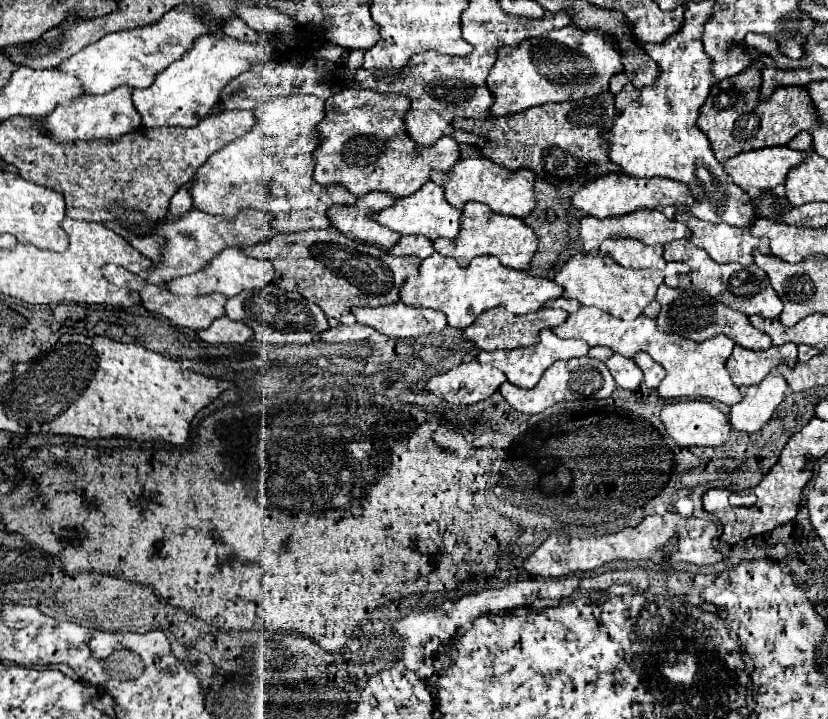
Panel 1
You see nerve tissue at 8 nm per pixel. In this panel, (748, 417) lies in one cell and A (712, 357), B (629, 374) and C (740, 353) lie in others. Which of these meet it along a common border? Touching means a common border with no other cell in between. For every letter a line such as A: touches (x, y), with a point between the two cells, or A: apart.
A: touches (741, 396)
B: apart
C: touches (759, 383)

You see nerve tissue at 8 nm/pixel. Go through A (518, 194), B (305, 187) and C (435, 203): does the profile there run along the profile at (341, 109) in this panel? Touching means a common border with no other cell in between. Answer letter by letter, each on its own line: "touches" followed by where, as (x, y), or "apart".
A: touches (442, 171)
B: touches (314, 160)
C: touches (415, 191)

